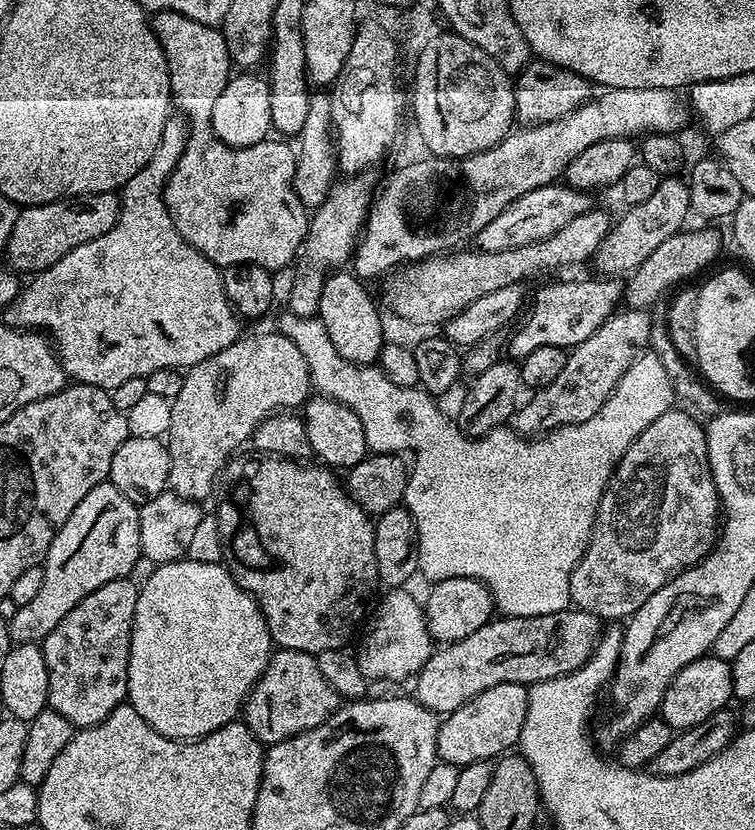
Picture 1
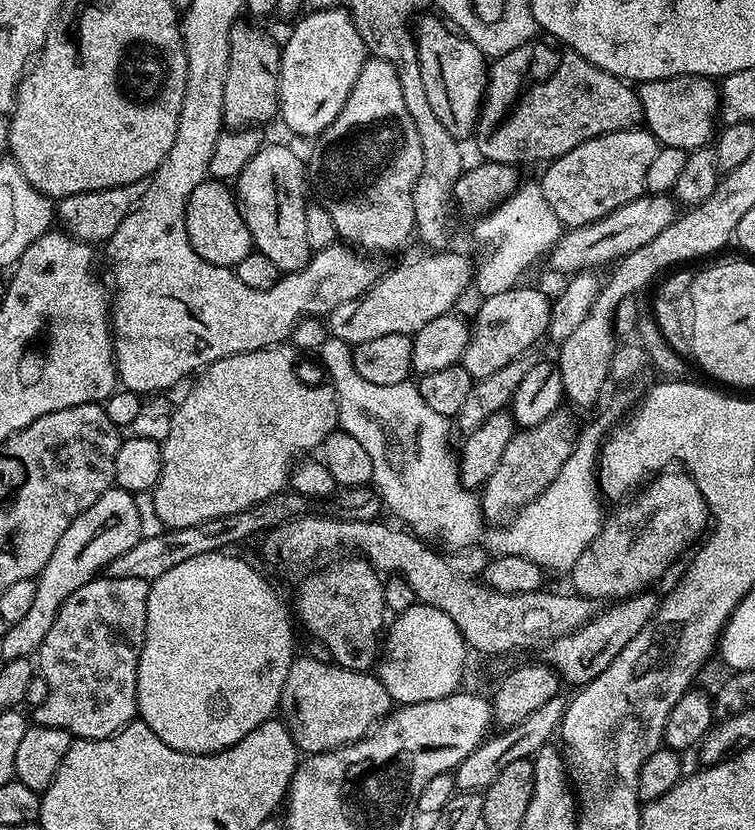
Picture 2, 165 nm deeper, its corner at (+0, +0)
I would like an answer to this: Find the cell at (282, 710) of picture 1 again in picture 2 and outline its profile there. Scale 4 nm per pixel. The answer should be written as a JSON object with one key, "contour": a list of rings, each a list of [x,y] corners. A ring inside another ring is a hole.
{"contour":[[[306,654],[295,657],[282,686],[279,719],[284,721],[290,738],[301,753],[329,752],[361,740],[374,725],[392,711],[394,702],[386,694],[379,675],[371,671],[355,672],[333,662],[318,662]]]}

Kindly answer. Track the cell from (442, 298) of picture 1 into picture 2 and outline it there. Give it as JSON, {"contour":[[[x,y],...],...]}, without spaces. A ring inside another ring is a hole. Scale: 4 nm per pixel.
{"contour":[[[645,194],[626,202],[626,206],[618,206],[606,218],[590,222],[586,226],[569,228],[561,235],[560,241],[548,253],[547,263],[552,263],[556,272],[575,274],[595,269],[598,264],[619,261],[620,257],[638,250],[638,246],[646,246],[666,230],[666,226],[674,223],[678,215],[678,204],[668,194]]]}

